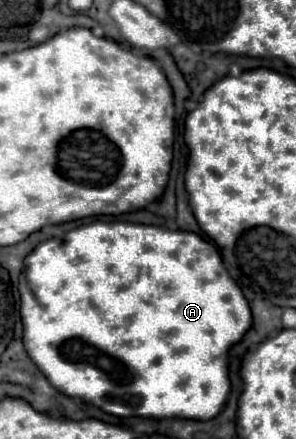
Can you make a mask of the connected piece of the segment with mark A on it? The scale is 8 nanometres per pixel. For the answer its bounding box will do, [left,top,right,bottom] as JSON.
[19,221,252,419]

